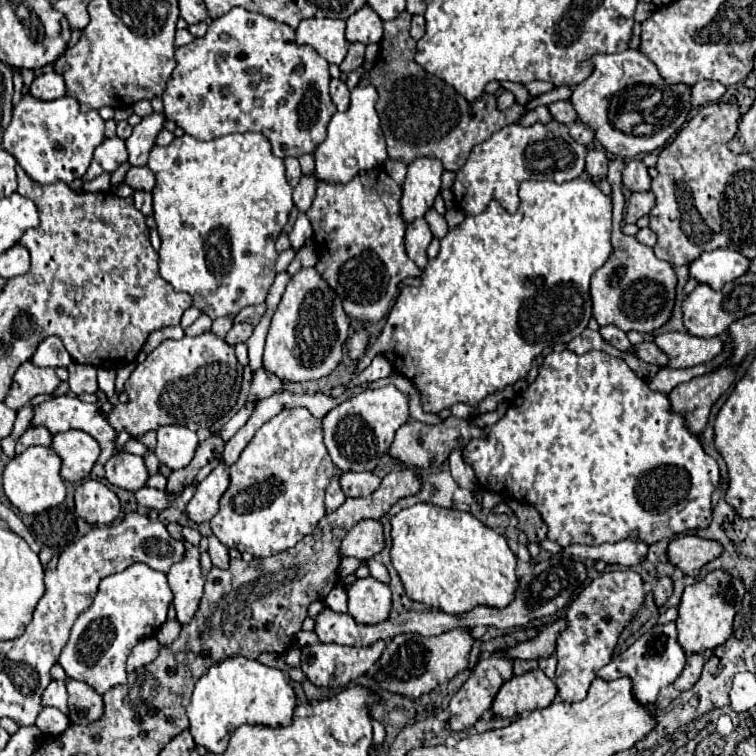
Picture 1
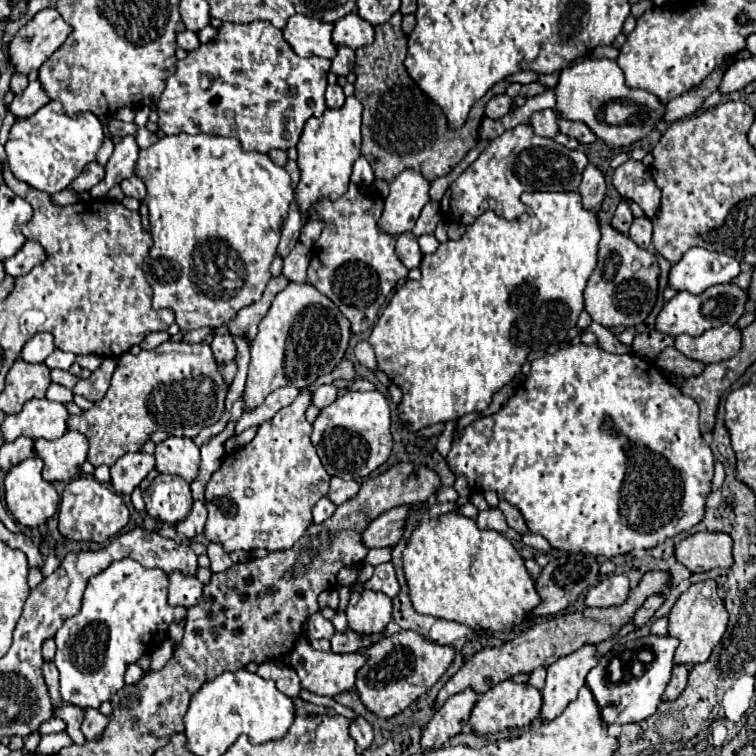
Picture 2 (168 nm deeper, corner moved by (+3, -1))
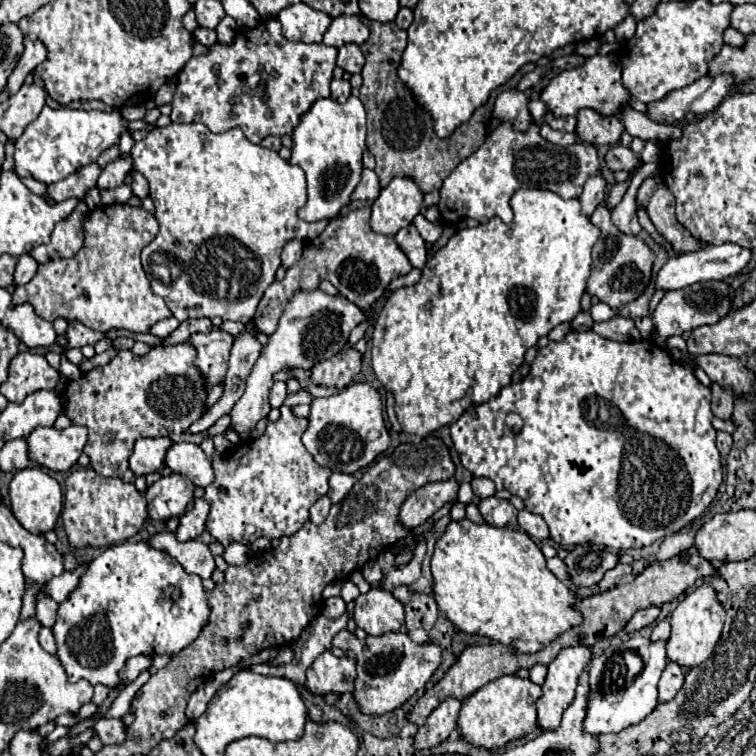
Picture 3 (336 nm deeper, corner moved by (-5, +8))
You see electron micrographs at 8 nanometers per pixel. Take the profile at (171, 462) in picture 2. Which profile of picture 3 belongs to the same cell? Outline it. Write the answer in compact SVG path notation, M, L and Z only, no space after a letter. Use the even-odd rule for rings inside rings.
M174 443L166 453L166 465L180 475L188 475L196 487L206 487L214 479L210 459L196 443Z

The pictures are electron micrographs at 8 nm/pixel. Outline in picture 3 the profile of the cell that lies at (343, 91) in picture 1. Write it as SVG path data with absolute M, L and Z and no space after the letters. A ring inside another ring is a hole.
M334 79L332 81L332 85L330 85L330 89L332 89L332 99L334 101L338 101L338 103L346 103L348 101L348 97L350 97L350 81L346 81L346 79Z

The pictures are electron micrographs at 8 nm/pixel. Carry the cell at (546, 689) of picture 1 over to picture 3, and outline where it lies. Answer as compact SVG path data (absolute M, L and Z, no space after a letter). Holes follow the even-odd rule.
M502 675L500 679L484 685L466 699L458 717L458 727L464 739L476 747L486 747L486 749L504 747L508 741L526 737L534 729L538 729L536 701L540 697L542 697L542 687L532 683L530 679L520 679L516 675Z

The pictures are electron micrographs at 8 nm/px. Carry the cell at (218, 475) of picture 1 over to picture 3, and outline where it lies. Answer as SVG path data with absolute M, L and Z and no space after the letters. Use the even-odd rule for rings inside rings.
M196 499L194 507L180 517L180 525L178 525L176 537L180 541L188 541L188 539L200 537L204 533L204 525L206 525L208 513L210 513L210 505L204 499Z

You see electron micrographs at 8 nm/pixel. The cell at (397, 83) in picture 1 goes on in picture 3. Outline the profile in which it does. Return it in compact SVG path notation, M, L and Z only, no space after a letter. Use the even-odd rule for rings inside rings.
M394 21L366 23L370 27L370 37L360 45L366 57L366 65L362 69L364 83L360 87L360 99L368 113L366 145L368 151L376 157L374 171L380 177L380 185L384 187L394 177L406 175L410 179L416 179L424 193L440 189L444 179L484 143L488 135L488 119L492 119L492 103L486 103L480 109L476 109L466 125L458 127L450 137L440 139L434 133L434 121L430 113L416 101L406 83L398 79L398 67L408 43L408 33L400 29Z

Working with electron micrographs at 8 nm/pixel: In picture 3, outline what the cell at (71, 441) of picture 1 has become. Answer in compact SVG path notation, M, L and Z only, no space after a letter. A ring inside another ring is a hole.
M70 425L66 429L36 427L28 437L30 459L50 471L68 471L78 463L88 441L88 429Z

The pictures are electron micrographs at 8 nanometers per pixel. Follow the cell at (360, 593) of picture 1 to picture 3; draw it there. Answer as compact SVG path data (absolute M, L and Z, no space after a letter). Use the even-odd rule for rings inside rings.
M378 585L360 595L354 605L354 621L368 635L398 631L404 623L404 605L394 595Z

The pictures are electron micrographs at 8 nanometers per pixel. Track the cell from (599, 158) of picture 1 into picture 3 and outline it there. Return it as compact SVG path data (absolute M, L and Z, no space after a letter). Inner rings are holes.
M596 173L592 177L588 177L586 185L584 185L584 193L580 195L580 205L582 205L582 211L584 215L592 215L594 209L604 203L604 197L606 197L606 179Z

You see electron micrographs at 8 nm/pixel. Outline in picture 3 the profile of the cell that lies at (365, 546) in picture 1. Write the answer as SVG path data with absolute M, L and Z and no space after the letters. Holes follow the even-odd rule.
M448 479L448 481L438 481L438 483L428 483L414 493L402 503L398 523L406 529L414 529L426 523L428 517L432 517L446 501L456 499L458 491L458 481Z

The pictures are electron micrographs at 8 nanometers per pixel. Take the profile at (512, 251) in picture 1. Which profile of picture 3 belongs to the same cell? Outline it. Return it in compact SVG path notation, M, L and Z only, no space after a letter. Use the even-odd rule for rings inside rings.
M520 189L512 197L512 209L514 209L514 221L512 225L504 225L500 217L492 217L488 223L482 223L474 229L462 229L452 235L452 239L440 247L424 265L422 277L416 285L412 287L402 287L396 289L384 309L378 315L374 335L372 335L372 369L380 383L388 389L394 391L396 399L396 417L398 423L402 425L402 431L412 433L412 435L426 435L432 433L444 425L452 425L460 419L462 413L474 411L476 405L494 399L510 381L514 371L524 363L524 353L538 343L538 339L546 337L554 327L562 323L570 323L578 313L580 313L580 299L586 291L586 283L592 271L592 247L600 237L600 227L596 227L590 217L582 215L580 211L580 201L578 199L568 199L564 201L560 195L546 191L546 189Z

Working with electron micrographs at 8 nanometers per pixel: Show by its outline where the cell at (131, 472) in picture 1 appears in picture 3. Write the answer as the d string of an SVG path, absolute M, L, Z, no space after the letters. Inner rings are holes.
M156 437L156 439L138 439L134 445L134 451L130 455L130 471L134 477L148 475L152 471L158 471L164 467L164 455L166 449L172 445L168 437Z

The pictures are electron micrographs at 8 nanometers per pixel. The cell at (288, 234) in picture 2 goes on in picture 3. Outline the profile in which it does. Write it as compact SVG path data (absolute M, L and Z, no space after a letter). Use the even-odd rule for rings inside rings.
M290 239L282 251L282 265L284 267L294 265L302 257L302 249L304 249L304 243L300 239Z

